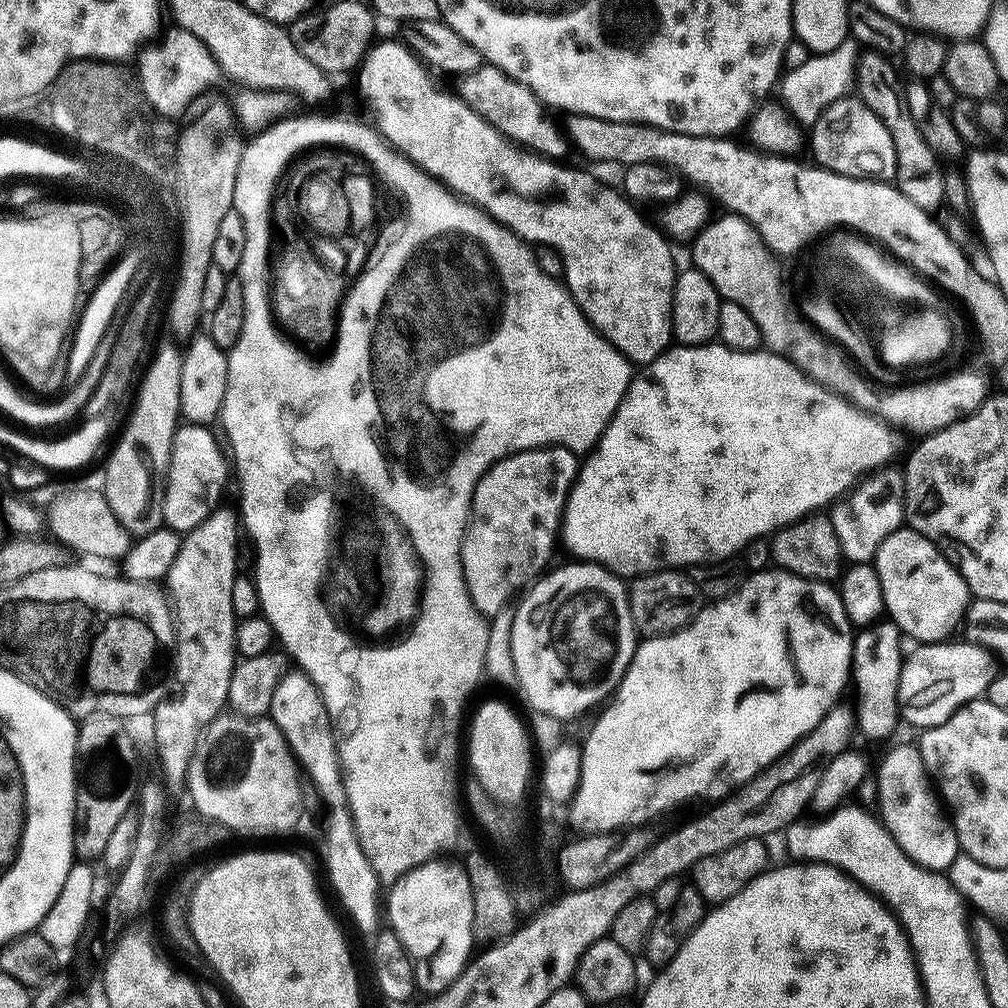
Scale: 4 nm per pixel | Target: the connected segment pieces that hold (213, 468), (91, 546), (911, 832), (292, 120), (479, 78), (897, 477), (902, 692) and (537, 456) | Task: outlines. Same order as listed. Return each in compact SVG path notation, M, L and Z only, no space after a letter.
M185 423L177 427L174 434L164 485L164 522L179 534L193 532L210 513L221 507L220 495L228 476L230 480L230 464L225 449L219 439L216 441L212 437L212 431L211 427L203 424Z
M80 488L77 492L68 492L60 496L52 504L52 509L46 512L46 524L57 536L65 549L73 548L84 556L93 556L96 560L116 560L124 558L133 545L133 537L128 535L127 530L114 518L114 510L106 502L103 491L91 492L88 488Z
M915 743L900 744L885 754L880 773L876 776L876 792L880 795L879 819L895 838L896 845L912 861L931 872L943 873L949 869L956 856L961 854L956 828L949 813L942 807L941 797L930 783L922 754Z
M343 115L291 116L277 119L263 130L257 131L253 135L256 137L245 143L242 162L238 162L238 178L234 182L232 199L232 207L245 226L270 226L270 194L274 190L276 180L285 175L286 169L296 159L293 152L284 154L284 150L288 150L290 146L298 146L302 140L308 140L310 146L314 146L314 142L322 140L322 136L330 136L331 141L340 143L340 132L344 132Z
M481 66L459 81L458 95L466 101L483 120L488 120L503 136L539 155L564 158L570 140L565 129L551 120L549 109L522 82L506 75L501 68Z
M892 466L877 470L861 479L852 489L848 500L848 512L831 513L830 519L840 539L840 554L853 564L875 561L876 548L891 532L897 532L905 523L904 478Z
M967 642L952 643L920 644L909 656L907 653L903 657L898 678L898 702L900 719L905 725L913 724L916 730L936 728L964 704L981 699L997 676L997 661L986 648Z
M545 446L525 448L498 461L477 482L472 495L468 526L464 529L464 540L460 543L460 561L472 605L484 617L494 617L503 608L509 607L518 594L523 593L549 567L548 559L551 558L556 544L558 548L558 533L562 528L564 506L568 502L568 494L572 491L577 475L577 453L559 446Z

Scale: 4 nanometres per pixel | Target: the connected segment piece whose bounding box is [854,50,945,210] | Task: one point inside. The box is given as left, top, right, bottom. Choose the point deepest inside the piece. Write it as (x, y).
(918, 175)

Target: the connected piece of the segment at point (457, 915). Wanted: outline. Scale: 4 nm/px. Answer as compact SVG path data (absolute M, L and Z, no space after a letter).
M437 858L428 860L422 866L418 866L414 870L410 870L405 876L400 877L395 884L391 885L386 892L386 920L390 923L391 931L395 932L396 937L400 939L400 946L404 949L409 960L412 961L412 969L416 975L416 986L421 993L430 992L426 994L441 994L458 979L468 967L472 952L472 940L474 941L474 902L472 901L472 887L468 881L468 873L464 871L459 863L447 864L447 859Z

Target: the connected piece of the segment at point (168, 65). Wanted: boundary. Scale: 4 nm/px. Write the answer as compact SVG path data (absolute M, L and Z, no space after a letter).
M179 26L171 27L166 29L153 44L145 43L139 49L138 55L135 57L135 60L137 59L135 75L138 77L141 90L144 91L144 99L152 105L153 110L162 117L177 118L176 116L185 110L192 94L196 93L204 84L212 83L216 76L221 75L221 71L208 47L198 38L194 38L194 34L190 34L190 30Z

